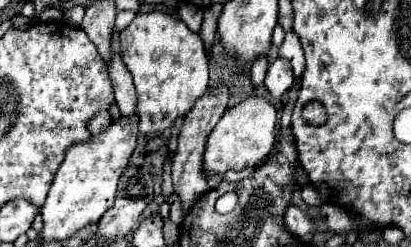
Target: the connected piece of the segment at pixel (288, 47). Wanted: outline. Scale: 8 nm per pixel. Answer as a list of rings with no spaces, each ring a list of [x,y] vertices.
[[[293,31],[285,33],[285,41],[279,47],[279,57],[285,57],[291,61],[294,77],[299,80],[305,68],[305,57],[303,47],[299,43],[299,37]]]

